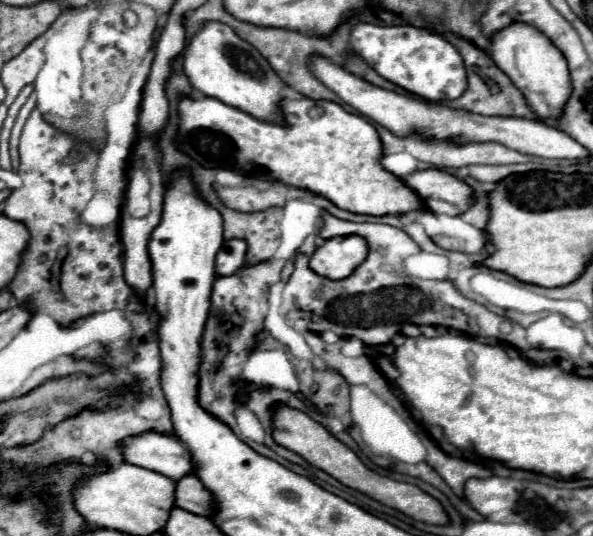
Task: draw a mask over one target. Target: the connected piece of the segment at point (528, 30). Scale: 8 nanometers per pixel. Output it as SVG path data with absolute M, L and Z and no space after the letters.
M512 22L492 36L488 54L496 62L496 66L504 70L510 80L522 90L536 116L544 120L560 116L570 96L570 74L564 54L554 46L554 42L546 34L542 34L532 24Z

